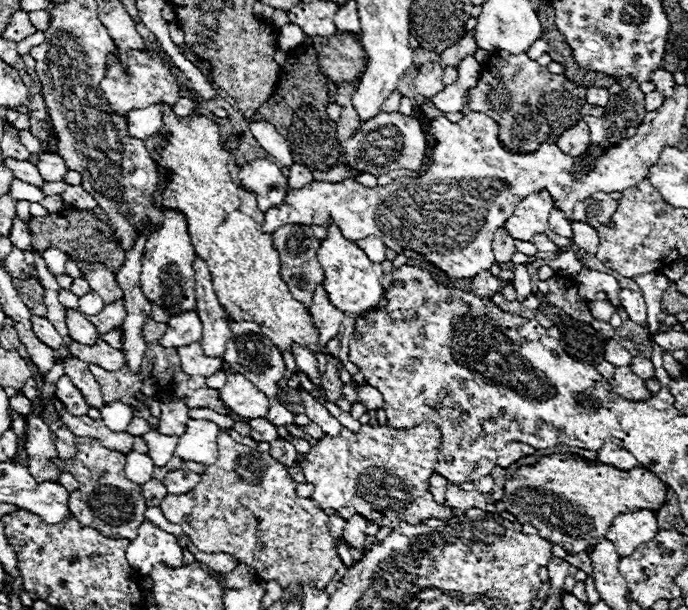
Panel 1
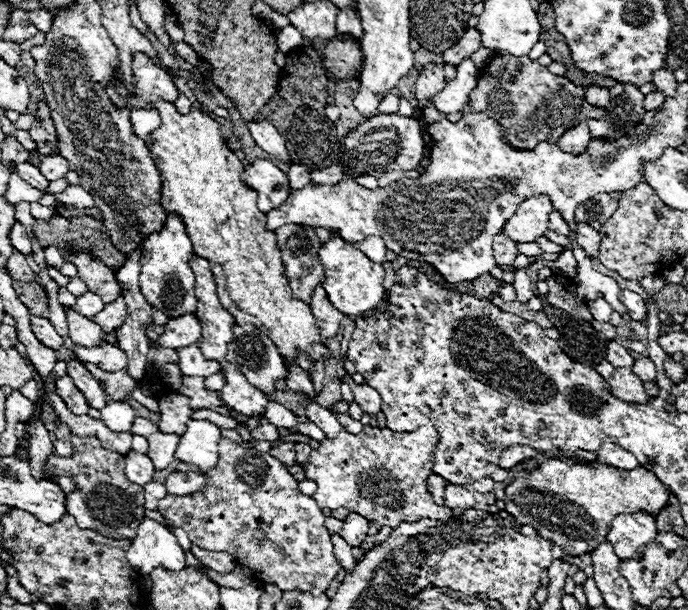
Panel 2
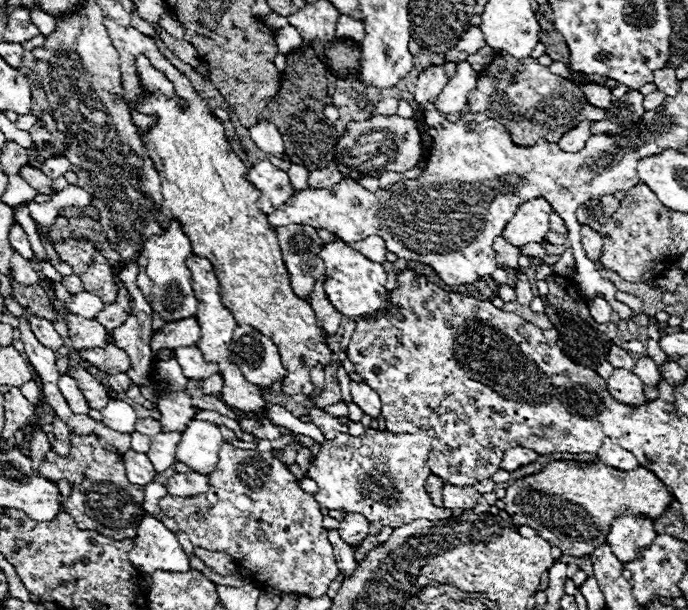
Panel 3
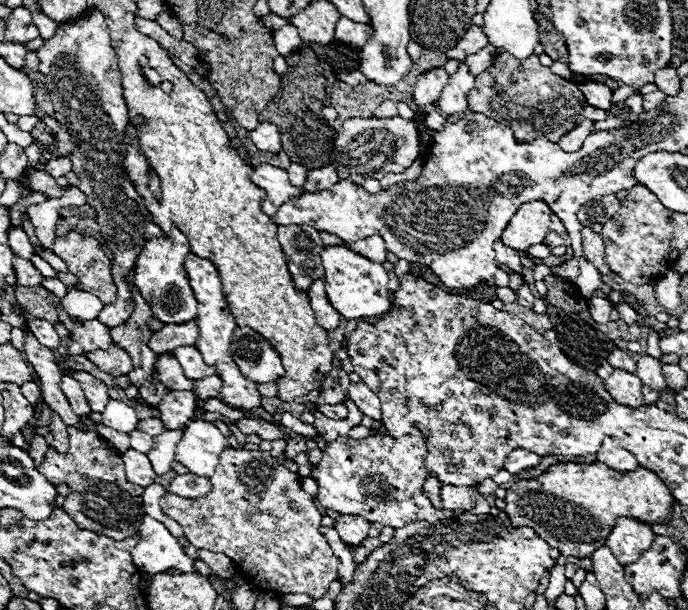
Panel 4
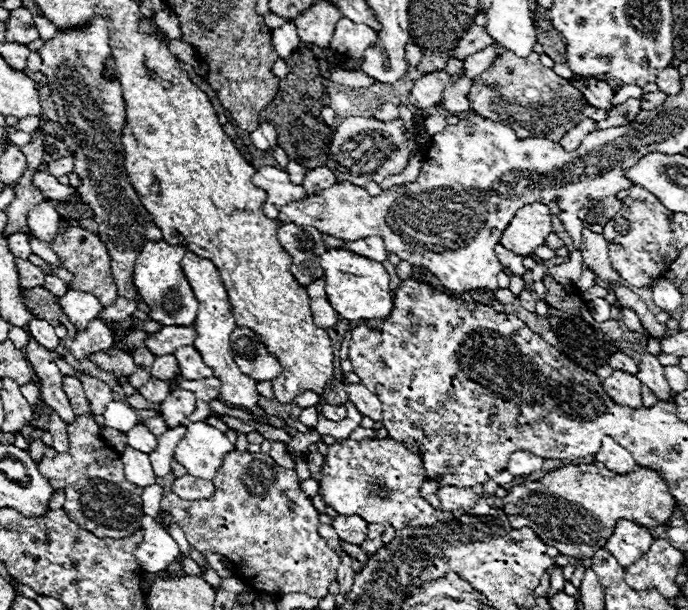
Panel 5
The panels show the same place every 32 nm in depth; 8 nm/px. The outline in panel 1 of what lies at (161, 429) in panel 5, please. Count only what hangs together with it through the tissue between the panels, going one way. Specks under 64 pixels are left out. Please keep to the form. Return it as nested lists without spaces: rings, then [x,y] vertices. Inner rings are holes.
[[[132,418],[130,420],[130,424],[128,424],[128,432],[130,434],[134,434],[134,436],[142,436],[144,432],[148,432],[150,430],[150,424],[146,422],[146,420],[142,420],[142,418]]]

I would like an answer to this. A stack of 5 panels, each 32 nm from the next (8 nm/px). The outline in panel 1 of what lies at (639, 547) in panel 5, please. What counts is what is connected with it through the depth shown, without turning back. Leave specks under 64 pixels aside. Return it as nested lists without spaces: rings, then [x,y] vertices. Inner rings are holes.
[[[638,510],[632,514],[620,514],[614,518],[606,538],[616,544],[616,552],[626,556],[626,552],[636,550],[640,544],[652,540],[658,532],[656,512],[654,510]]]

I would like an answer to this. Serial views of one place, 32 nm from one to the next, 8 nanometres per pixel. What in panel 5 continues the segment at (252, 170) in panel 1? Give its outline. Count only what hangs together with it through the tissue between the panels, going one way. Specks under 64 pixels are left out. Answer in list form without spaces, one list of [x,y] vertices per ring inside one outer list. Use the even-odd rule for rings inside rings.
[[[262,166],[252,176],[254,184],[262,190],[266,190],[268,198],[264,202],[264,214],[272,220],[276,220],[280,208],[292,200],[302,200],[306,196],[306,190],[302,186],[296,186],[290,182],[288,174],[284,170],[278,170],[274,166]]]

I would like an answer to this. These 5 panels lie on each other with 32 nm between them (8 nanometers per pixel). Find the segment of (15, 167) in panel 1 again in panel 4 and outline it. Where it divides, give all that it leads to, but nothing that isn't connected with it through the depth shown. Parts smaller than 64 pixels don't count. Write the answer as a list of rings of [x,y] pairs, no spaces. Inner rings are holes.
[[[24,170],[24,176],[26,174],[28,174],[28,184],[34,190],[38,190],[38,192],[50,196],[50,198],[56,198],[56,196],[60,196],[64,192],[64,188],[60,190],[56,186],[56,180],[52,176],[48,176],[44,170]]]

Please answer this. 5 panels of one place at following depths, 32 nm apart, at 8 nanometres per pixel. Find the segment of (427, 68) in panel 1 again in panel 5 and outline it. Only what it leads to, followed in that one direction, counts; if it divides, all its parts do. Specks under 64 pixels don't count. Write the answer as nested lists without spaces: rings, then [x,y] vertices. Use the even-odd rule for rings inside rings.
[[[444,70],[424,74],[414,82],[414,88],[410,92],[410,102],[418,108],[436,106],[446,86],[448,86],[448,74]]]

